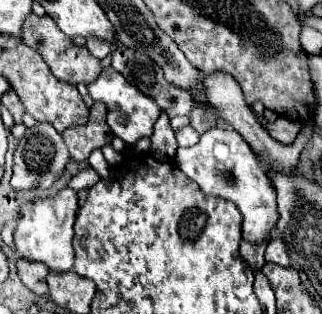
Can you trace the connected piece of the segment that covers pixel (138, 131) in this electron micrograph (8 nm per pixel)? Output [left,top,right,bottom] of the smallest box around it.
[87,67,161,145]

